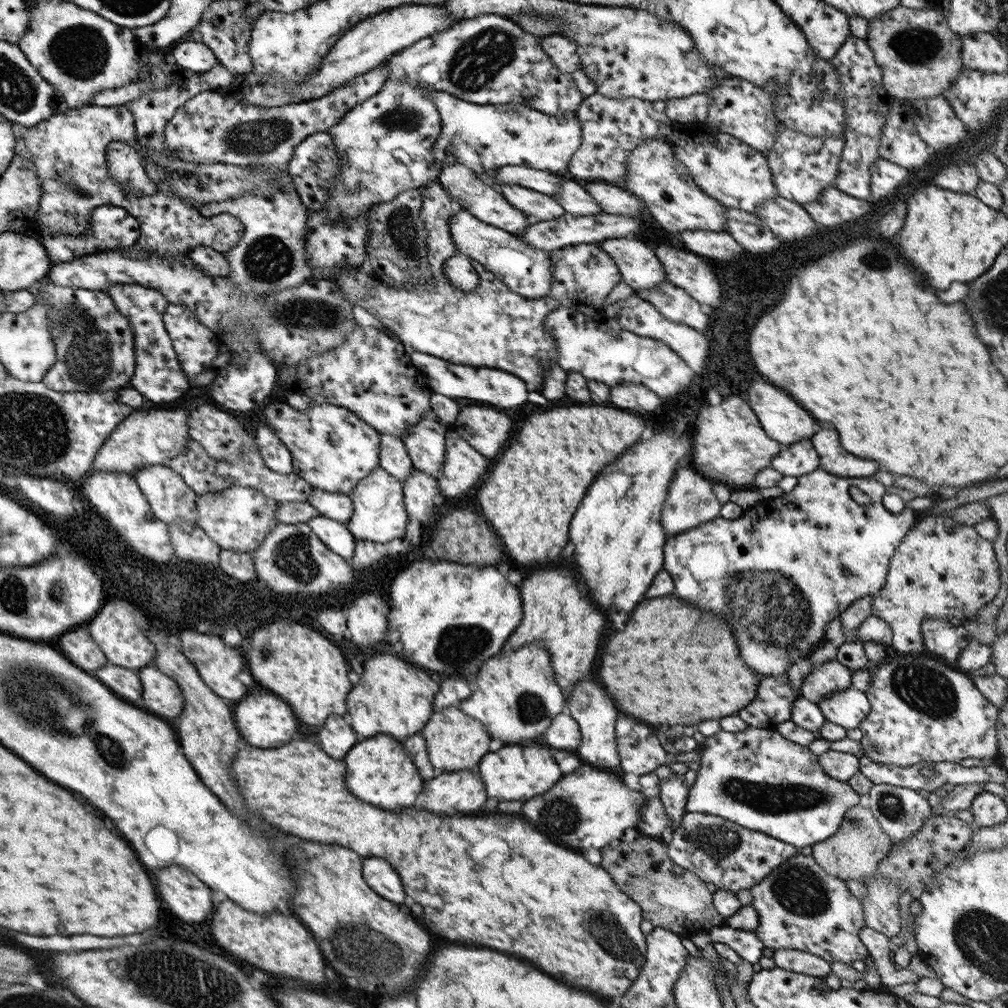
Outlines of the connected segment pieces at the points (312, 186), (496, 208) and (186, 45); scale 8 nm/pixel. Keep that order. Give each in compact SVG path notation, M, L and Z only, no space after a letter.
M327 132L315 133L305 136L299 145L293 148L293 153L289 162L284 167L288 174L293 176L293 187L296 195L300 198L301 204L309 212L319 210L320 206L326 201L326 191L333 188L335 175L340 172L338 168L338 156L333 147L333 141Z
M447 164L442 166L441 172L437 175L437 183L441 185L451 199L455 202L455 207L467 211L477 220L499 228L509 233L518 233L526 229L530 222L527 222L526 214L518 208L513 208L499 191L493 191L490 186L485 186L479 182L478 176L461 164Z
M186 38L171 48L174 63L191 72L203 72L209 70L218 63L210 48L206 44L195 42Z

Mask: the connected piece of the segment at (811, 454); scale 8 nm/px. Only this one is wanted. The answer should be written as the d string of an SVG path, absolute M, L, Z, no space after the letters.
M800 440L787 446L770 460L770 467L782 476L800 477L809 474L819 466L819 455L809 440Z

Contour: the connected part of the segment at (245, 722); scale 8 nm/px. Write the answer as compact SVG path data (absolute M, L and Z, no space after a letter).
M259 694L259 696L247 696L241 702L235 704L233 708L233 718L235 718L235 726L241 734L241 738L257 748L277 748L285 742L291 740L291 734L297 728L295 716L291 714L289 706L285 702L281 702L279 698L271 696L271 694Z

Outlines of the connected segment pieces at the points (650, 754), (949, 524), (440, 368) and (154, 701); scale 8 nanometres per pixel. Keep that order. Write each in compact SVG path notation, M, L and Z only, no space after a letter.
M617 714L615 719L615 748L620 770L631 774L647 774L665 762L665 752L653 728L639 724L633 718Z
M931 516L915 522L889 558L885 586L871 600L870 615L881 618L891 628L890 645L896 653L927 653L921 639L922 617L935 617L946 621L952 617L964 621L991 602L1000 587L1001 567L996 561L996 555L992 542L979 537L973 527L961 525L949 516Z
M408 351L408 359L419 372L425 375L426 384L429 385L429 388L434 393L442 394L447 398L467 398L467 400L483 402L483 404L497 406L497 408L511 408L511 406L523 404L529 391L527 384L520 378L501 370L485 368L484 366L453 364L415 351Z
M149 664L136 671L141 683L138 704L157 716L175 718L181 712L183 697L177 683Z

